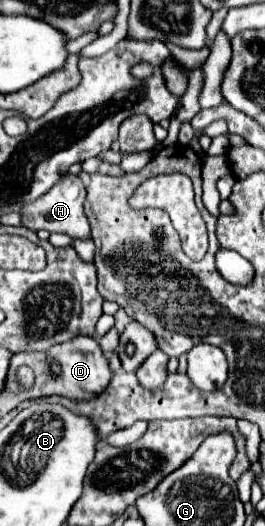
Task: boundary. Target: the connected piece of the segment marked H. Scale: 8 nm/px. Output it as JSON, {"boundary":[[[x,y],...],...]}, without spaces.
{"boundary":[[[63,175],[63,179],[59,179],[59,183],[55,183],[55,187],[51,187],[51,191],[47,191],[47,195],[25,203],[21,207],[21,225],[31,229],[31,231],[39,231],[39,229],[47,229],[49,233],[67,233],[69,237],[77,237],[77,239],[85,239],[91,237],[89,231],[89,221],[83,213],[83,201],[85,201],[85,185],[77,175]]]}

